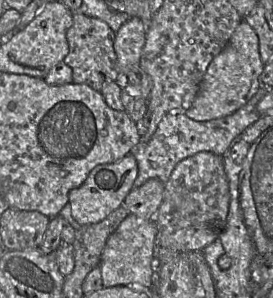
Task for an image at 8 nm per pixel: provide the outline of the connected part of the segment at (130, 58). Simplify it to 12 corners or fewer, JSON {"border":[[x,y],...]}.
{"border":[[138,17],[117,31],[114,50],[121,89],[139,64],[147,24]]}

